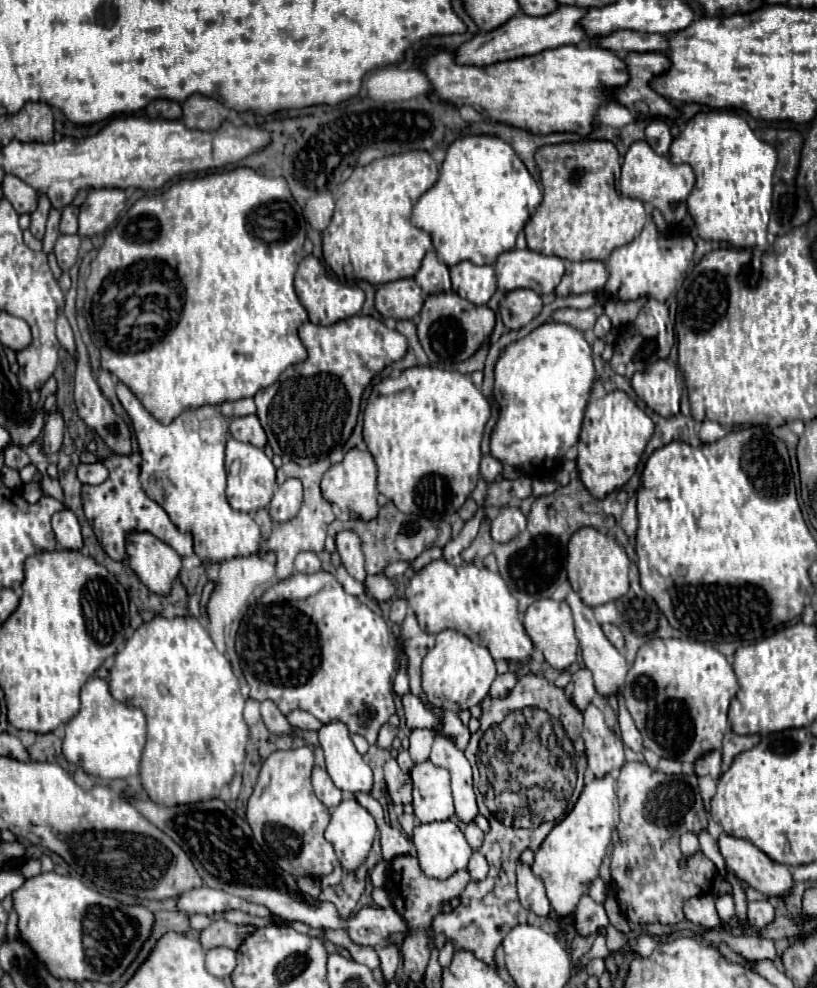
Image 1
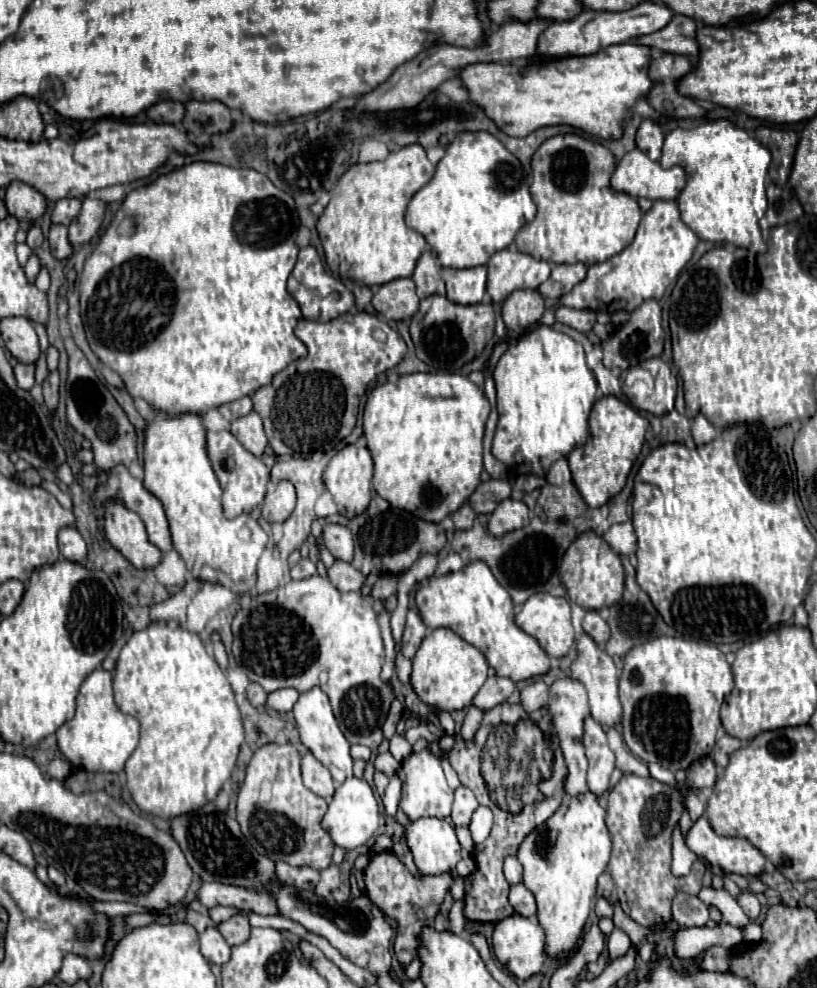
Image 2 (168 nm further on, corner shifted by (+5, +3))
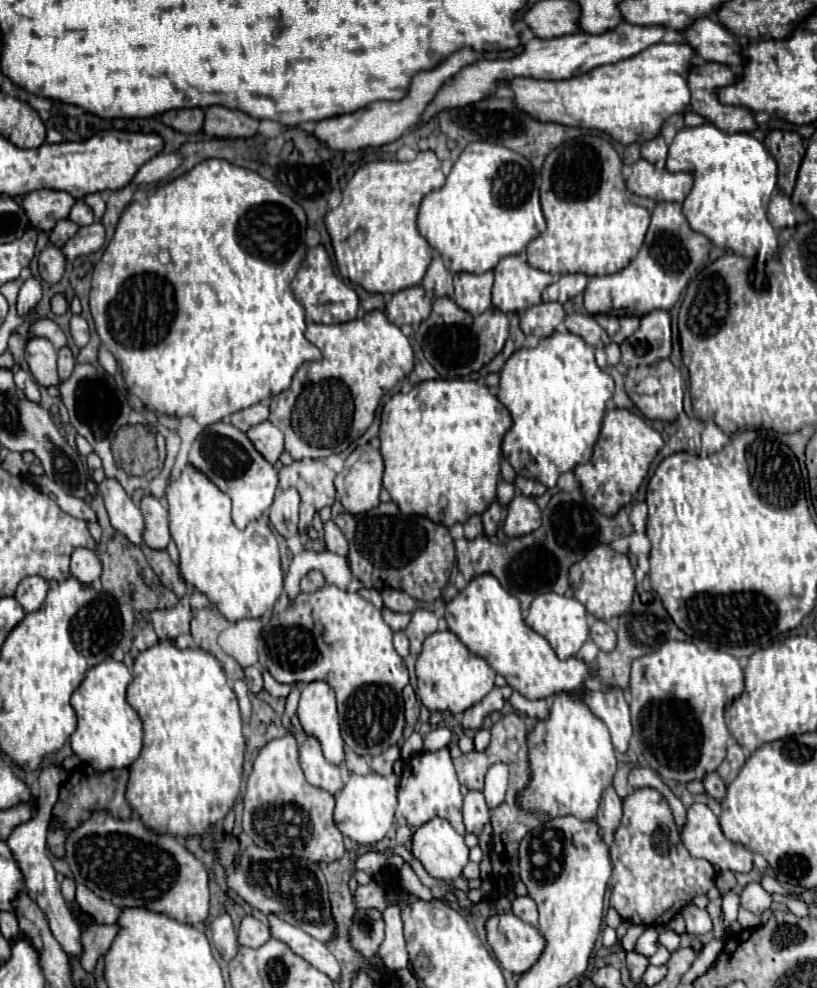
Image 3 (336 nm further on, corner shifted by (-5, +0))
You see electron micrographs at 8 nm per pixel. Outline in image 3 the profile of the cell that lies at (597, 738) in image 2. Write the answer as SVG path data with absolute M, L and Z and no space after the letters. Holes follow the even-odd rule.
M610 786L604 790L602 800L600 800L600 808L598 808L598 830L600 834L610 840L610 836L616 832L616 828L620 826L620 818L622 818L622 798L616 794L616 790Z

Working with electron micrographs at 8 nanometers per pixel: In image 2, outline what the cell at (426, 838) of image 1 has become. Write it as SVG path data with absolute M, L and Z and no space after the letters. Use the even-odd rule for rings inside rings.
M416 819L406 827L404 835L422 875L454 871L456 863L462 859L462 847L456 839L454 825L448 819Z

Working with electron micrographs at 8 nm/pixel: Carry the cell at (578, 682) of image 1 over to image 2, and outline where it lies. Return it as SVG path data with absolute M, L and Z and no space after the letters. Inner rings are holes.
M566 677L566 679L560 679L560 681L552 683L552 685L550 685L548 709L550 709L552 721L554 721L556 735L558 735L560 745L562 745L562 753L564 753L566 765L568 765L566 793L570 793L570 795L580 795L580 793L588 791L588 787L586 787L586 769L588 769L588 761L586 761L584 747L582 747L582 733L584 733L582 721L584 721L584 717L590 715L588 699L586 699L586 687L584 687L578 679L572 679L572 677Z

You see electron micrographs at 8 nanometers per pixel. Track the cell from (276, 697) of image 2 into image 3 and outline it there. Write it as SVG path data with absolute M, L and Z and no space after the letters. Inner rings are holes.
M262 670L262 676L264 676L264 690L266 690L266 692L270 692L270 694L276 696L276 698L286 698L286 696L288 696L290 686L280 684L278 680L270 678L270 674L266 674L266 670Z

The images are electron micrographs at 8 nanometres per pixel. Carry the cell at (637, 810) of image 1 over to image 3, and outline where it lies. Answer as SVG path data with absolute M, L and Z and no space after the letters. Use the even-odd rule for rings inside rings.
M638 788L624 798L624 816L620 828L614 834L610 856L614 866L610 880L610 906L616 908L624 920L636 924L638 922L646 926L668 924L668 920L672 920L674 914L678 914L686 904L690 904L694 896L706 894L714 886L712 864L708 860L698 860L688 854L680 840L670 806L666 804L664 796L654 788Z

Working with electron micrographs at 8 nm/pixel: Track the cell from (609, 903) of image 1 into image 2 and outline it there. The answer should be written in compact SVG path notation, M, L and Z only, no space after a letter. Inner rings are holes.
M614 929L610 935L608 935L608 965L614 961L614 959L618 959L618 957L622 957L628 949L630 949L630 939L628 939L628 935L624 933L624 931L620 931L620 929Z

